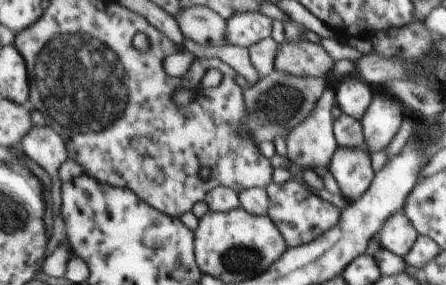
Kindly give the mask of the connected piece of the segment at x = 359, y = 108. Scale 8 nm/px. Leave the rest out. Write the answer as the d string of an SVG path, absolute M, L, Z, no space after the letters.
M354 73L346 75L336 90L337 105L343 114L359 121L371 106L371 90L373 87L364 83Z

